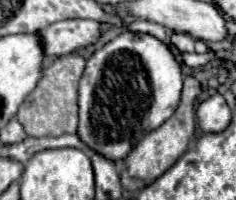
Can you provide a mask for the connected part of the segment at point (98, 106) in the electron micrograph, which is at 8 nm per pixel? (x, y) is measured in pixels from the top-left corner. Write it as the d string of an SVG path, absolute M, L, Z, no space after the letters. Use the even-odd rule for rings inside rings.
M124 31L116 39L108 41L102 49L98 49L86 63L78 91L78 107L80 107L78 135L90 149L100 151L100 155L112 161L124 159L128 151L148 131L160 127L166 119L174 115L180 103L180 95L182 95L182 65L174 57L170 45L148 33L136 33L136 37L128 41L128 31Z

